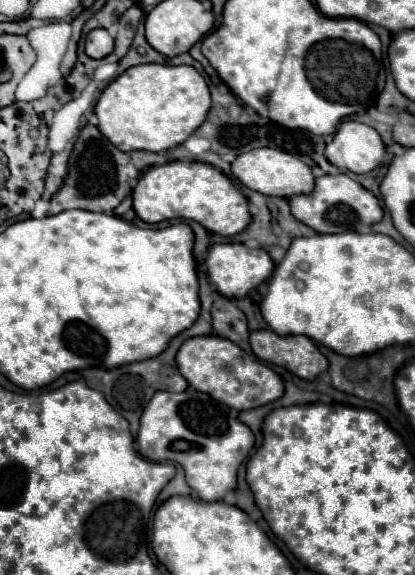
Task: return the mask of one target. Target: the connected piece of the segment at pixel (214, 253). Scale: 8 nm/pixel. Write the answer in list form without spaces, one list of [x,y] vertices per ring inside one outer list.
[[[217,243],[209,249],[207,259],[207,275],[211,285],[229,299],[241,299],[249,291],[253,291],[257,285],[269,279],[269,275],[275,269],[275,263],[271,261],[269,253],[265,249],[249,249],[243,243]]]

